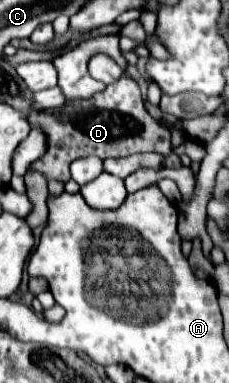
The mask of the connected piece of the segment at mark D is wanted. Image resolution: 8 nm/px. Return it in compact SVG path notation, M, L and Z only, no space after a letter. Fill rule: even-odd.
M122 76L120 80L110 84L102 94L98 94L98 98L94 98L94 102L70 106L70 110L66 110L66 114L60 114L58 118L50 118L48 114L44 114L44 110L30 110L30 122L34 122L34 118L42 118L42 126L50 130L50 150L46 150L46 154L28 170L36 170L46 180L68 182L70 162L90 154L104 160L156 152L164 156L164 168L182 168L178 154L170 146L170 130L166 130L166 126L156 122L146 112L138 84L128 76Z

